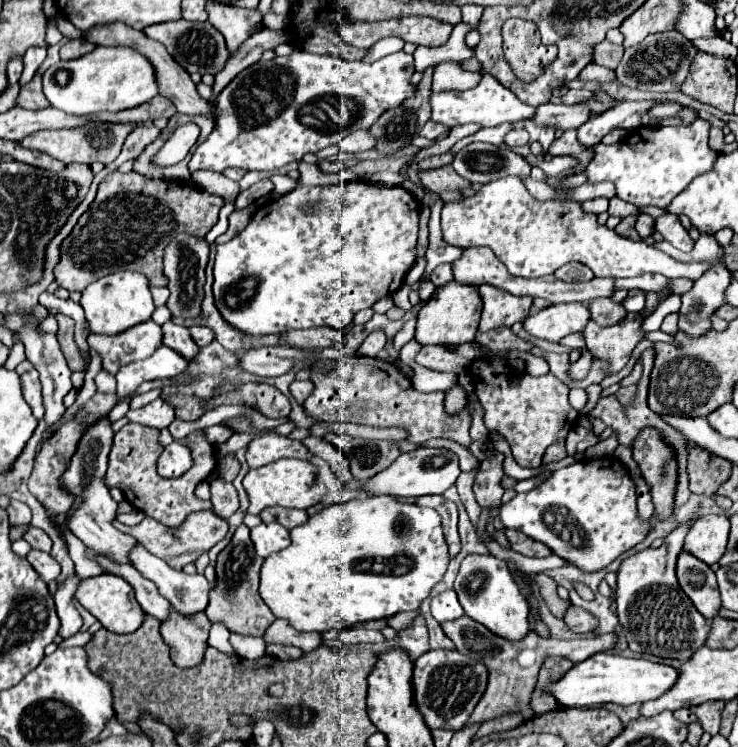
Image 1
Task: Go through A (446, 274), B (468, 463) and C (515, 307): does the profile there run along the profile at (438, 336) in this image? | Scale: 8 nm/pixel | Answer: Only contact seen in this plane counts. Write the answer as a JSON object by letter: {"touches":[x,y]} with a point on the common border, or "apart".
{"A":{"touches":[446,283]},"B":"apart","C":{"touches":[481,306]}}

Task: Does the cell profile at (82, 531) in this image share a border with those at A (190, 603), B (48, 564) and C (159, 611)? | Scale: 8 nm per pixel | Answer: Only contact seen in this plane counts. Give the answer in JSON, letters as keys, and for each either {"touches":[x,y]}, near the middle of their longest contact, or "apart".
{"A":{"touches":[130,553]},"B":"apart","C":{"touches":[114,561]}}

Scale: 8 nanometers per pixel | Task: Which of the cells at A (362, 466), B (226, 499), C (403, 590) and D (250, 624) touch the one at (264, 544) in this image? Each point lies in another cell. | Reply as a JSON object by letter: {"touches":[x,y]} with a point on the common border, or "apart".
{"A":"apart","B":"apart","C":{"touches":[282,549]},"D":{"touches":[253,546]}}

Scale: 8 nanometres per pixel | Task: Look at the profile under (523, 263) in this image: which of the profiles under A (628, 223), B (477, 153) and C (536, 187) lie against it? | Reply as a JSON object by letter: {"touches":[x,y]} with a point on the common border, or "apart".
{"A":{"touches":[626,236]},"B":{"touches":[502,177]},"C":{"touches":[531,194]}}

